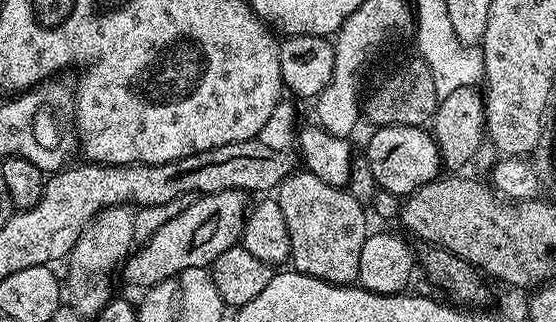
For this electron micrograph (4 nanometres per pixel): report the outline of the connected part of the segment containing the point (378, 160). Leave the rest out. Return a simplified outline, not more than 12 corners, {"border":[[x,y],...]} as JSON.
{"border":[[379,126],[363,157],[380,189],[408,196],[443,163],[420,126]]}

